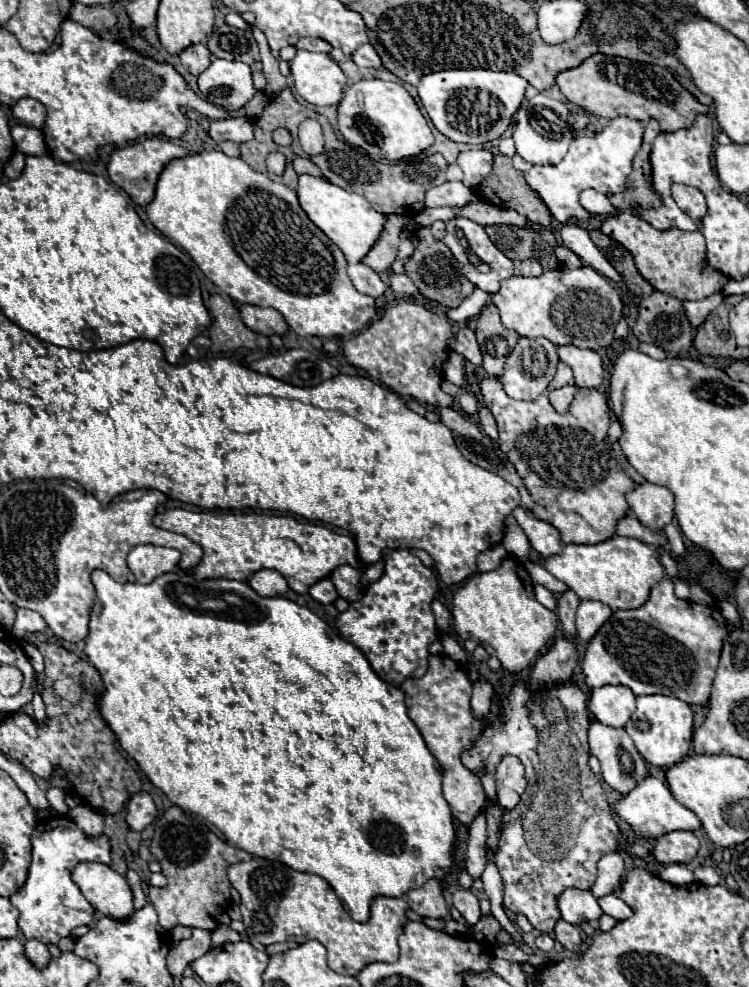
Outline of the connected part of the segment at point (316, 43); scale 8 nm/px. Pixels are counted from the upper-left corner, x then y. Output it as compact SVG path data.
M300 38L296 42L298 50L308 50L308 52L330 52L332 46L320 38Z

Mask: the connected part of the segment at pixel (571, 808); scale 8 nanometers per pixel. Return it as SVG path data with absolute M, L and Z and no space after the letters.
M518 682L512 690L500 700L502 716L496 716L486 730L480 734L478 742L462 754L462 764L470 770L486 768L482 786L488 798L496 800L494 770L504 756L518 756L526 768L528 788L516 808L502 812L502 828L496 852L496 866L504 880L504 910L510 914L526 914L530 924L544 934L554 932L554 924L562 918L558 910L558 896L566 888L590 890L596 880L596 862L610 852L616 852L618 826L612 816L612 810L606 802L602 782L592 774L588 766L590 752L584 746L584 732L588 726L588 708L584 692L572 684L552 684L540 690L530 690L526 682Z

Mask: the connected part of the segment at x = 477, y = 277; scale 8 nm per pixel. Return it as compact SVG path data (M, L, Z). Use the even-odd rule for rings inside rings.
M454 218L450 222L446 222L446 236L444 236L446 246L450 248L450 252L454 254L454 258L460 264L460 272L478 288L482 288L488 294L498 292L500 288L500 280L502 278L510 278L514 276L514 262L510 258L506 258L496 246L494 242L488 238L488 234L484 232L484 228L480 224L474 224L468 218Z

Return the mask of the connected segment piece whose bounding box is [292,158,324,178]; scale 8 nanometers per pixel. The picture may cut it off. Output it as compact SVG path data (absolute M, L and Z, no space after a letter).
M296 158L292 164L294 164L296 174L310 174L310 176L316 176L316 178L324 178L322 172L318 170L318 166L314 166L308 158Z

